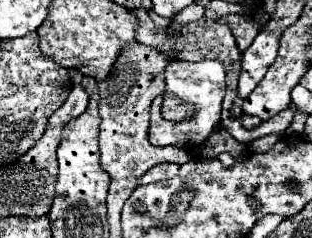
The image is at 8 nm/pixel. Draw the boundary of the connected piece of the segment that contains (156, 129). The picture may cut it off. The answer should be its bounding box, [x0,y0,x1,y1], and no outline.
[149,60,225,150]

